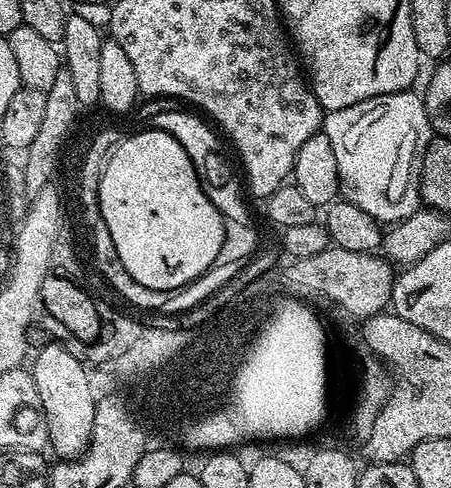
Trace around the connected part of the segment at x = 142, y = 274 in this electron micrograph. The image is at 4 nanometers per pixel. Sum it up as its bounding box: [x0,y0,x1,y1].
[99,128,225,292]

